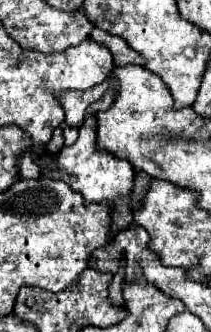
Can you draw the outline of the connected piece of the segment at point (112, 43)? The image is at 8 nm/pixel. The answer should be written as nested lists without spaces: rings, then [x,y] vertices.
[[[95,29],[95,31],[97,31],[95,37],[89,37],[89,39],[105,45],[111,51],[111,55],[113,55],[115,65],[129,65],[129,63],[143,65],[143,57],[137,55],[137,51],[133,51],[131,47],[127,47],[127,43],[123,39],[115,37],[115,35],[109,35],[109,33],[101,31],[101,29]]]

